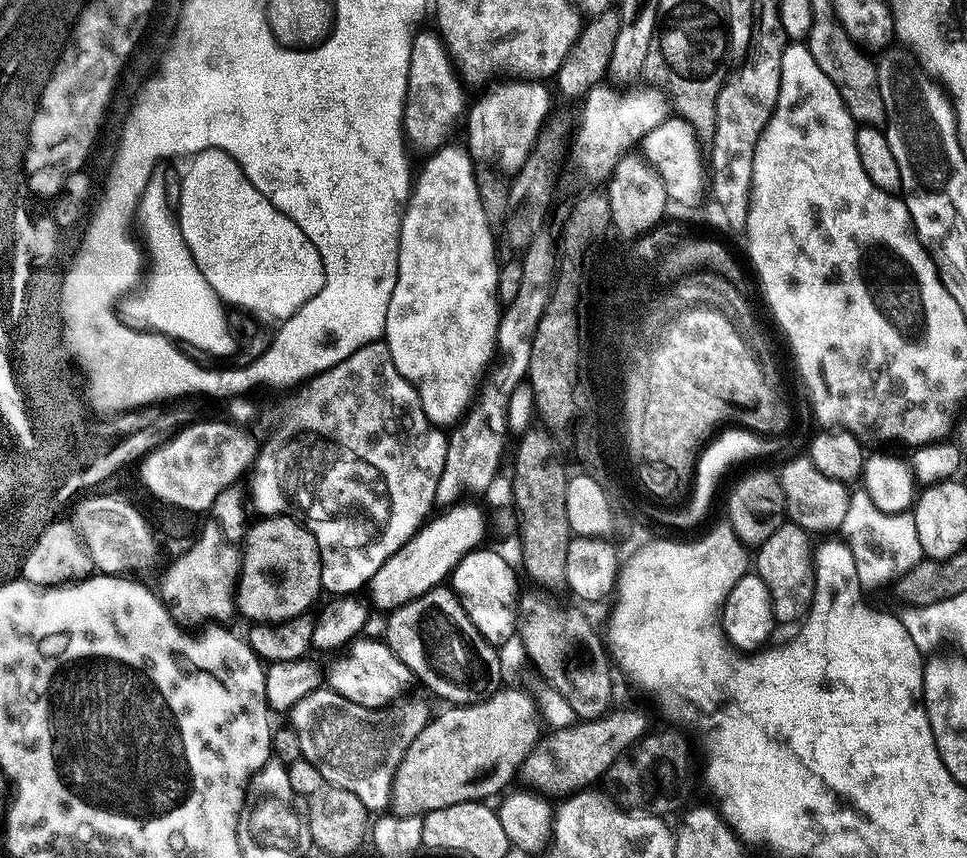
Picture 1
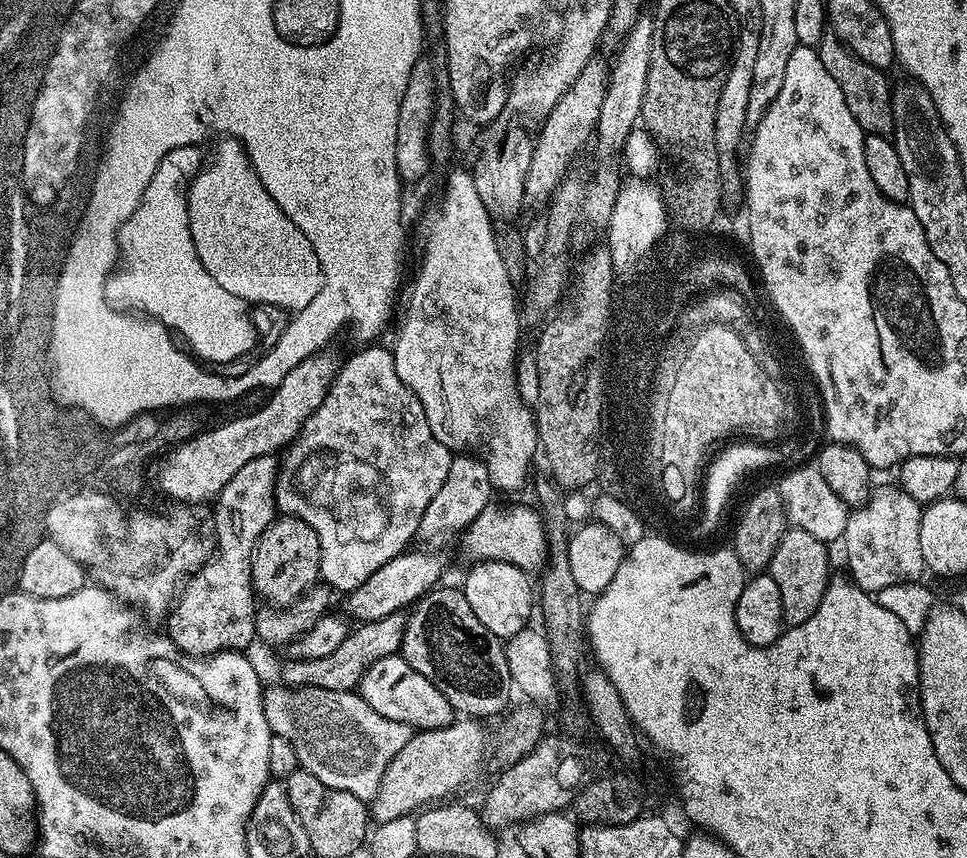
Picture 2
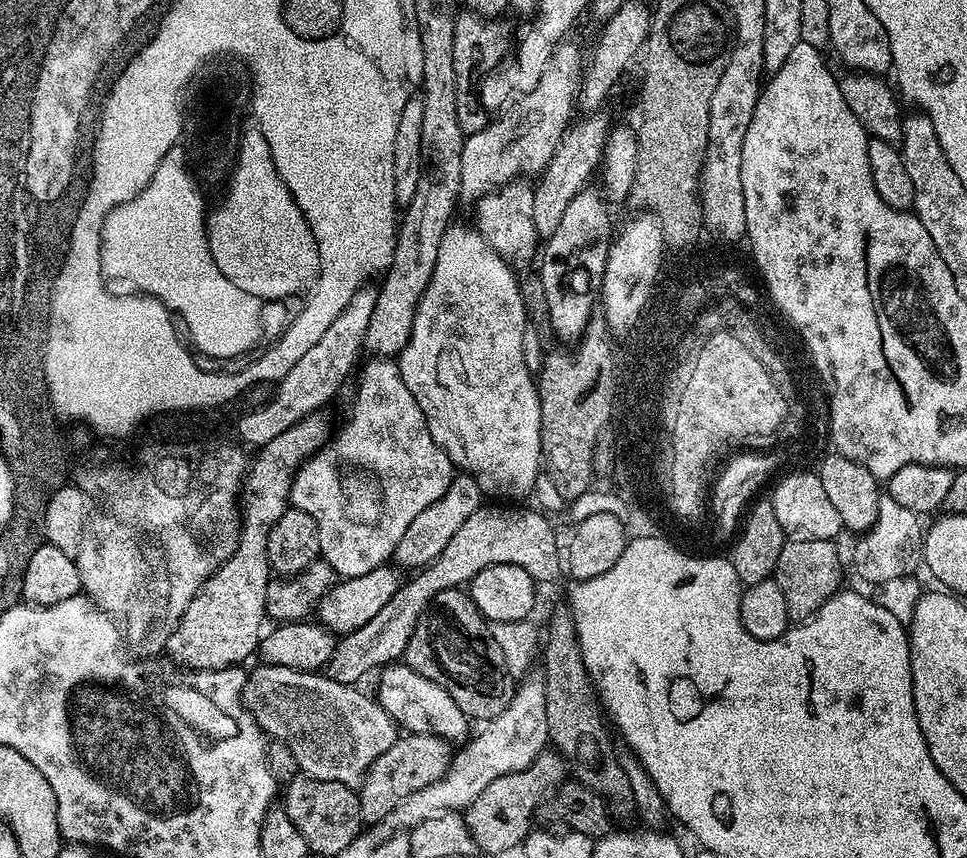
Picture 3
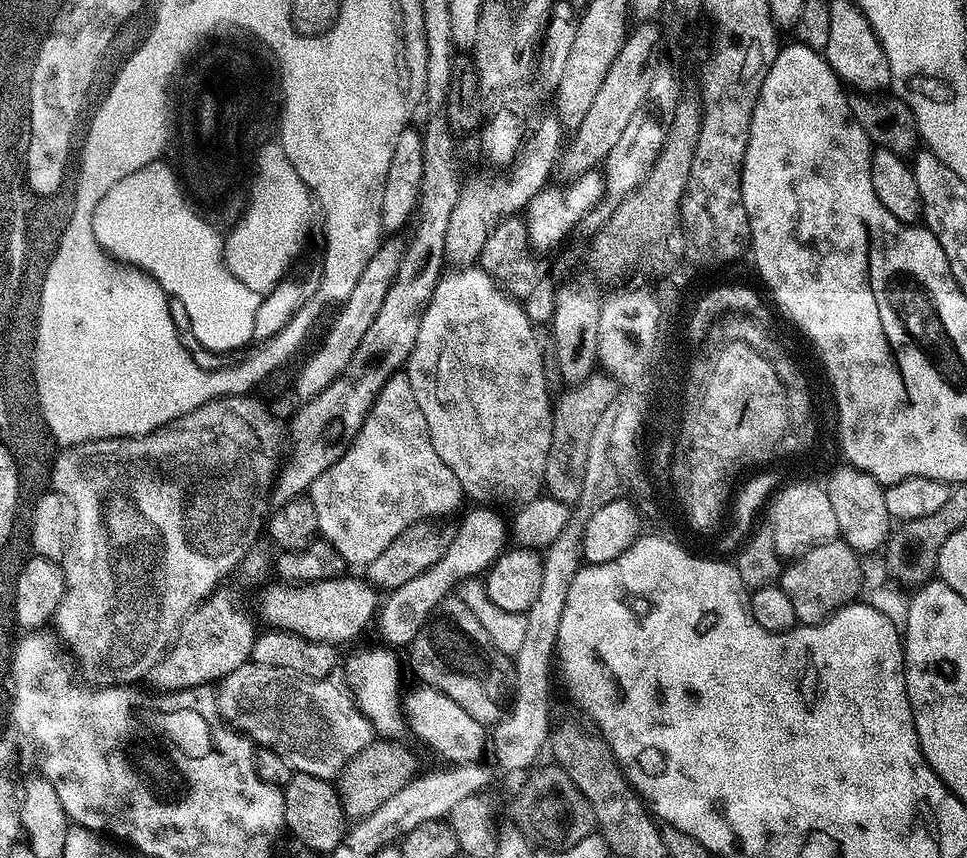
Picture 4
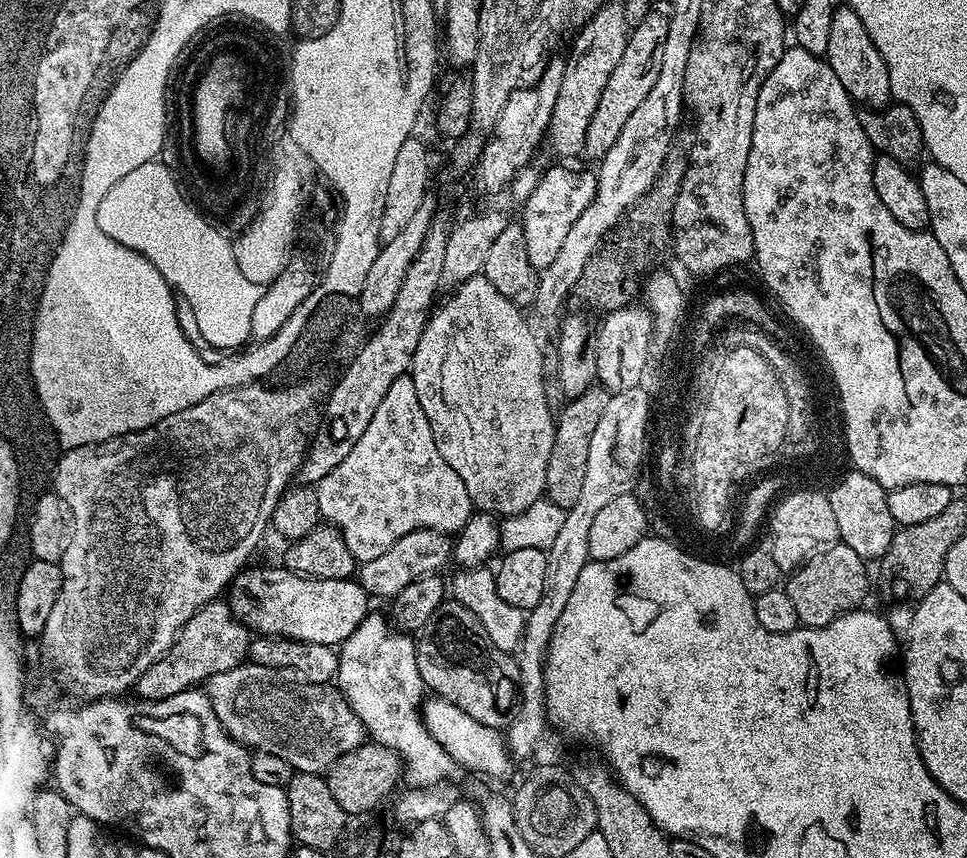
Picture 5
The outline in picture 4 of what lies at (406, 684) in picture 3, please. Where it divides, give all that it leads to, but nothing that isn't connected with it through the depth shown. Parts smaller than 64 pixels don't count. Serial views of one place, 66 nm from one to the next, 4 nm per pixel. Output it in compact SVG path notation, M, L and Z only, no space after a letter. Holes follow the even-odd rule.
M427 686L419 687L412 688L409 692L407 689L402 696L402 716L406 721L406 728L408 724L409 730L426 747L433 748L444 759L441 761L452 764L470 764L477 761L483 750L486 750L485 725L470 718L470 714L466 714L466 710L462 710L462 706L458 706L458 702L451 700L445 692Z

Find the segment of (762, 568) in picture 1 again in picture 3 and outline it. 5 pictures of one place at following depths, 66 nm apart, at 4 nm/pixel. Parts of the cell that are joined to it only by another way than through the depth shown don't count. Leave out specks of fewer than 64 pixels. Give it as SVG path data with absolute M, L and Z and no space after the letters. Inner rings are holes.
M792 538L782 546L774 579L786 598L789 621L803 622L812 619L834 593L841 591L840 579L844 576L844 568L840 565L840 552L836 546L830 540L807 538Z

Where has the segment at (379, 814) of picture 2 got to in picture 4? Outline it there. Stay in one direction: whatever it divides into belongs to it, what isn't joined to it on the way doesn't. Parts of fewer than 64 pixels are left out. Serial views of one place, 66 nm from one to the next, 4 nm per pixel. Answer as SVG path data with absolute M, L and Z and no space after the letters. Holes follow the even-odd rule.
M396 738L373 739L366 750L359 752L340 773L338 777L340 801L343 802L344 811L349 817L359 818L374 814L374 810L378 810L378 806L382 806L382 802L388 801L393 794L398 794L398 790L402 790L402 786L406 786L411 782L413 776L417 775L418 768L416 768L415 754L406 745L399 744L398 741L392 739Z

